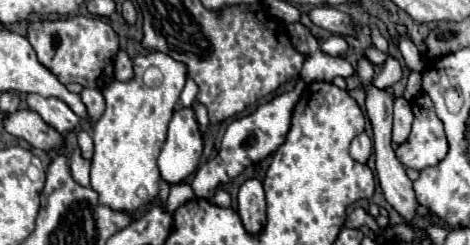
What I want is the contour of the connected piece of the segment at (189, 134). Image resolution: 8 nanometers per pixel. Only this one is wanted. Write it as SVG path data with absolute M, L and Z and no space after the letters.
M178 108L168 124L168 138L158 156L158 168L168 184L190 178L202 156L202 134L192 108Z

